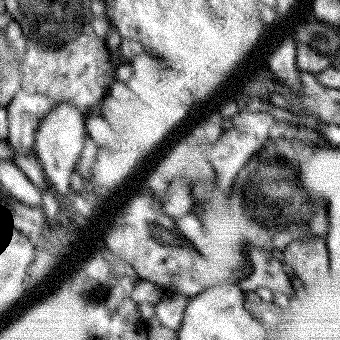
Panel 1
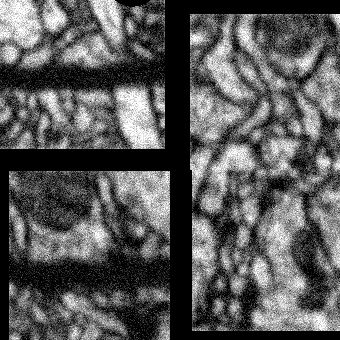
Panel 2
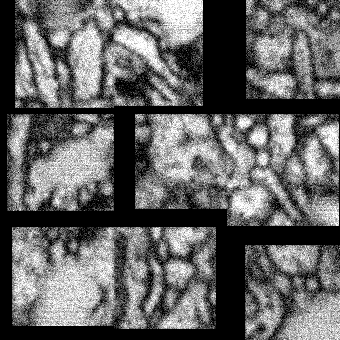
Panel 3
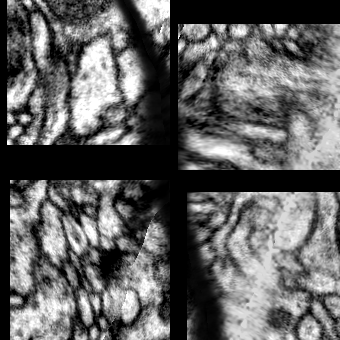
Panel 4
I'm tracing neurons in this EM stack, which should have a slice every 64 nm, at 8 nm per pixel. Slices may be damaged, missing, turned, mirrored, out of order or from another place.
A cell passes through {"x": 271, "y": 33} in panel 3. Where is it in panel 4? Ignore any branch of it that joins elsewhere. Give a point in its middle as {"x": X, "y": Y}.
{"x": 251, "y": 74}

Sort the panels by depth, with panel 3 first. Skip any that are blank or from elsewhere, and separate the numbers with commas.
3, 4, 2, 1

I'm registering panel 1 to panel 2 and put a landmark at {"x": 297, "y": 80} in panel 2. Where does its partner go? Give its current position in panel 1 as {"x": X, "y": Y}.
{"x": 282, "y": 248}

